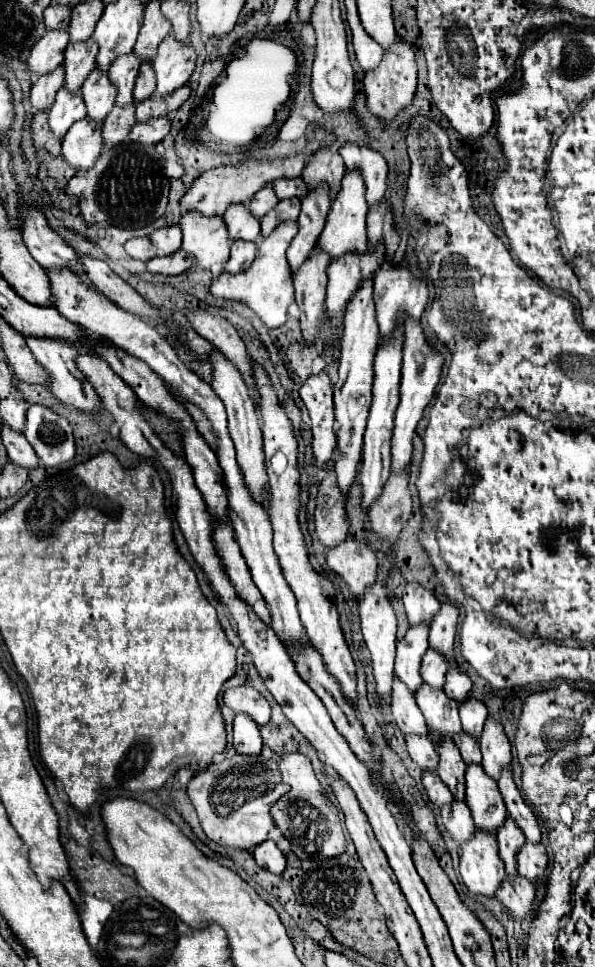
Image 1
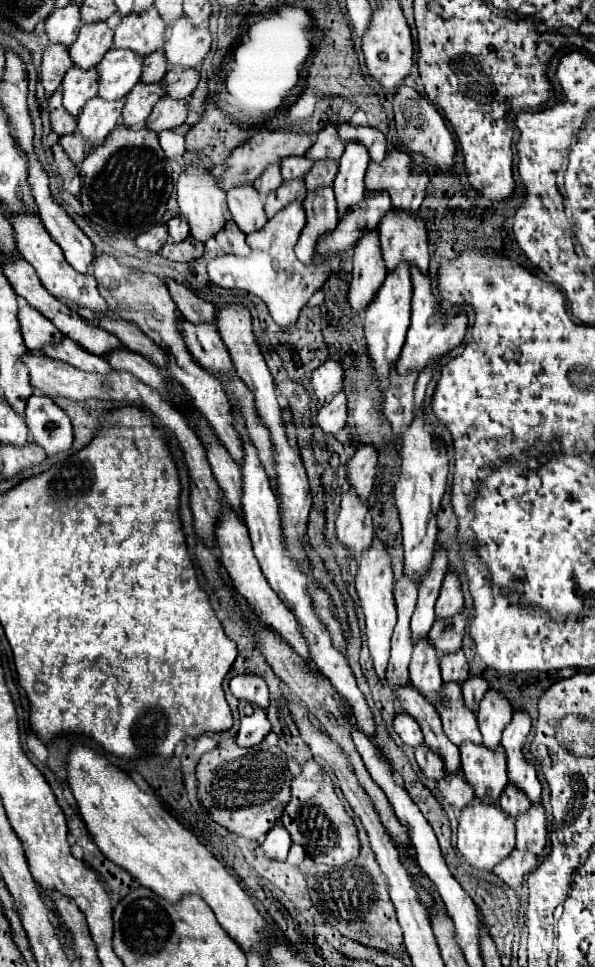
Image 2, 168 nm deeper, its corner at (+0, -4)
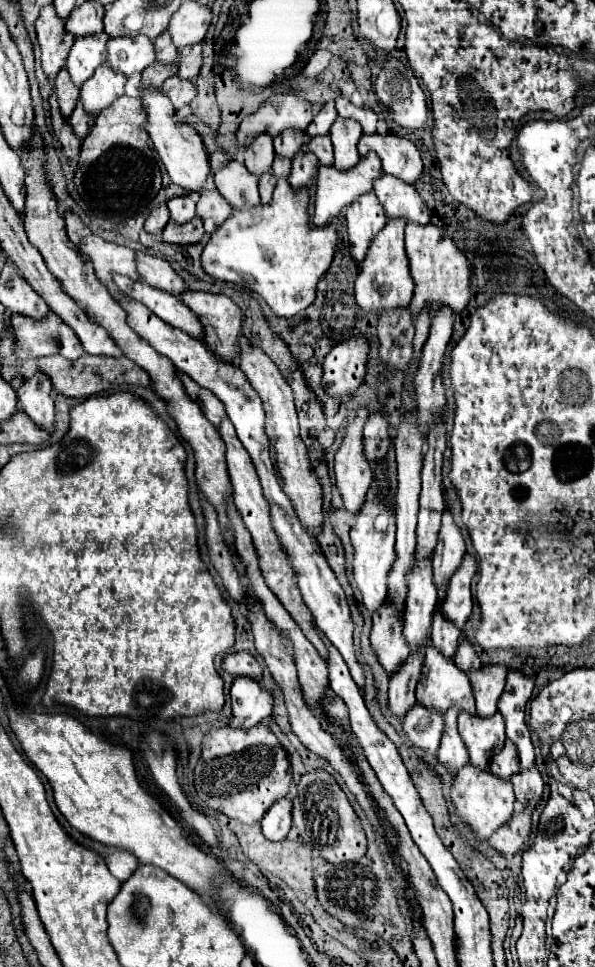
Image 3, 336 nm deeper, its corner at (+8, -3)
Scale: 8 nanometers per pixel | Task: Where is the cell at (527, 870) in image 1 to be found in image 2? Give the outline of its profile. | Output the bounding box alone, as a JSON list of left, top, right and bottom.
[516,802,546,854]

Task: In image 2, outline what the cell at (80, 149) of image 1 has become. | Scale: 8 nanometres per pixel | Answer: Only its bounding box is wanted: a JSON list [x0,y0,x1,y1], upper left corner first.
[78,96,124,146]

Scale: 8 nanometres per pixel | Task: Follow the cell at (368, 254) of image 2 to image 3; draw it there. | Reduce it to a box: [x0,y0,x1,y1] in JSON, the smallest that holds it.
[346,193,386,265]

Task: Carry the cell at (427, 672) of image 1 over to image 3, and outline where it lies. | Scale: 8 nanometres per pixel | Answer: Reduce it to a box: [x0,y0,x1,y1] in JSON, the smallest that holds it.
[440,557,476,629]

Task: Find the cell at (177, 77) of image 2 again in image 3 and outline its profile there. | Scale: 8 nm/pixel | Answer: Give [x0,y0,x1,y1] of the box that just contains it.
[178,45,202,81]

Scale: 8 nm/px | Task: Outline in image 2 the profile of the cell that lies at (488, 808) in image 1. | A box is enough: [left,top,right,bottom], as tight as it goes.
[460,742,508,802]

